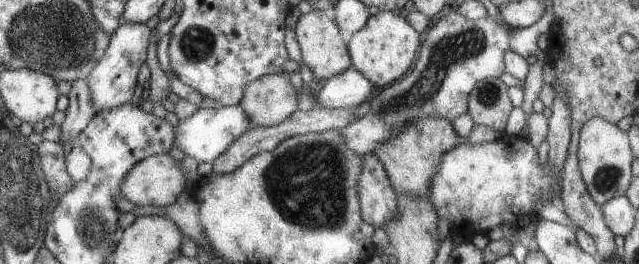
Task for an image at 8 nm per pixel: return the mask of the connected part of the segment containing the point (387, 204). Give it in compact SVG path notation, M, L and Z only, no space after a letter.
M374 153L363 155L363 169L359 175L359 212L370 225L382 228L396 217L397 193L390 178Z

